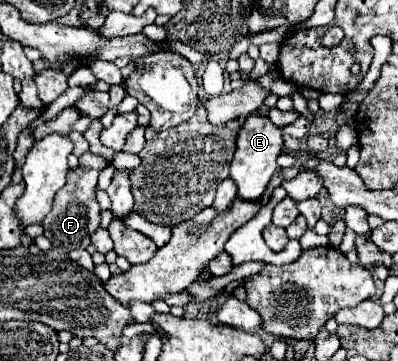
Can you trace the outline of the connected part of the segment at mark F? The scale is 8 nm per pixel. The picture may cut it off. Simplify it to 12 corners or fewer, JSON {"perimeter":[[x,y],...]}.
{"perimeter":[[83,154],[43,220],[53,248],[87,248],[109,162]]}

